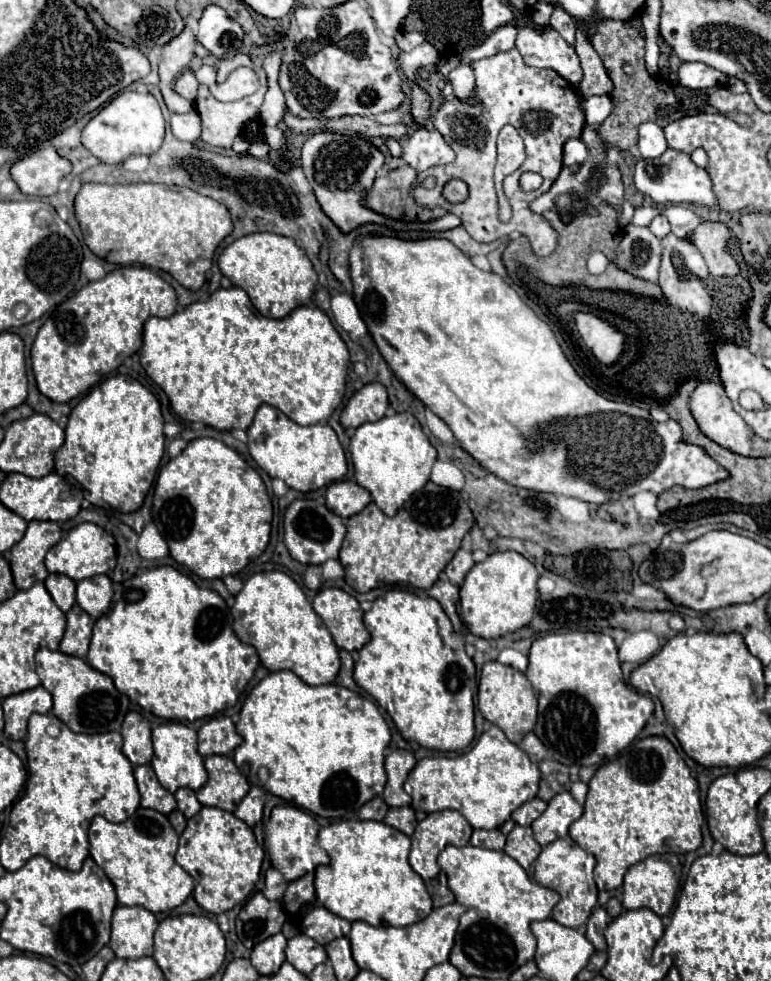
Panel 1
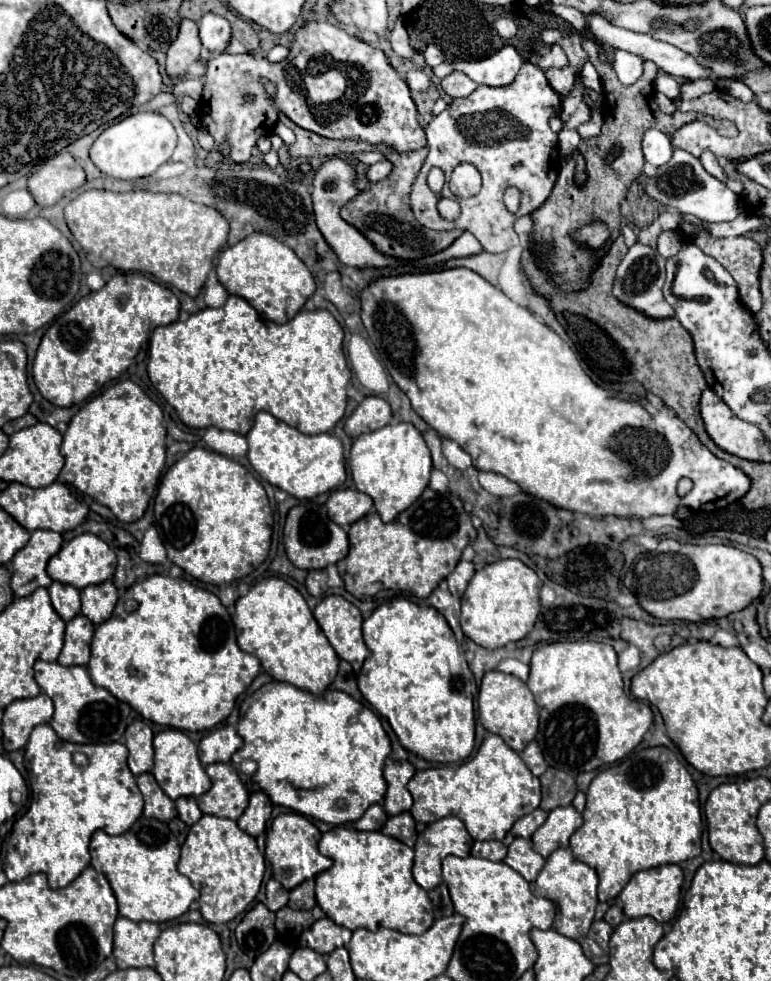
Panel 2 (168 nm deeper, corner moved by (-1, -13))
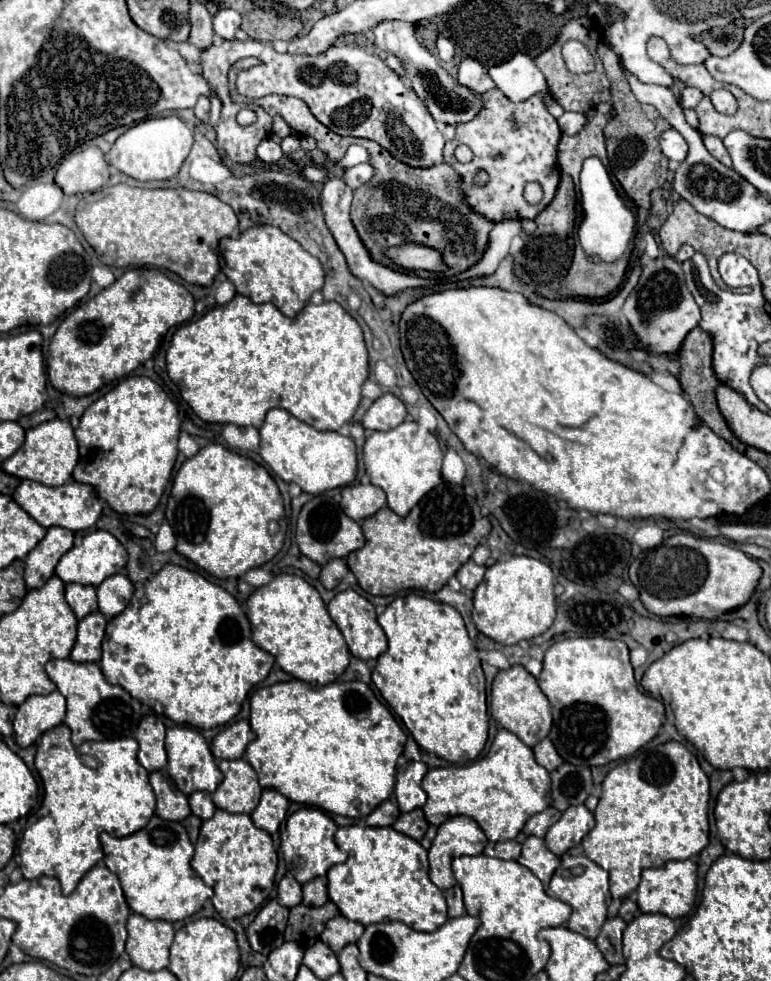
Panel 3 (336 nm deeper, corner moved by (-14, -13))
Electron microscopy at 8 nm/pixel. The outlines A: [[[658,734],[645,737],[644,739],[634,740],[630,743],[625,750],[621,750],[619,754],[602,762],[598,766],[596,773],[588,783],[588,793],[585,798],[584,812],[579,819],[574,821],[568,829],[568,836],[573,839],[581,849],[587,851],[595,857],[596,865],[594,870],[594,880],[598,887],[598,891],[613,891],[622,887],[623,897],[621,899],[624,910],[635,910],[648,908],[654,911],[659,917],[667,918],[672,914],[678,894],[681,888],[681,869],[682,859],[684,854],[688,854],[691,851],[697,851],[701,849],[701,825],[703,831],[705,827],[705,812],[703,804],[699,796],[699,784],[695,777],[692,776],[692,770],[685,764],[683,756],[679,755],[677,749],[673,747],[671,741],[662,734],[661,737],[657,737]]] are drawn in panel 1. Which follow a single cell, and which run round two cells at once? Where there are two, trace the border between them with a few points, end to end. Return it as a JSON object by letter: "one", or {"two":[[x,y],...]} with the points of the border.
{"A":{"two":[[680,857],[674,852],[646,856],[624,873],[622,886]]}}

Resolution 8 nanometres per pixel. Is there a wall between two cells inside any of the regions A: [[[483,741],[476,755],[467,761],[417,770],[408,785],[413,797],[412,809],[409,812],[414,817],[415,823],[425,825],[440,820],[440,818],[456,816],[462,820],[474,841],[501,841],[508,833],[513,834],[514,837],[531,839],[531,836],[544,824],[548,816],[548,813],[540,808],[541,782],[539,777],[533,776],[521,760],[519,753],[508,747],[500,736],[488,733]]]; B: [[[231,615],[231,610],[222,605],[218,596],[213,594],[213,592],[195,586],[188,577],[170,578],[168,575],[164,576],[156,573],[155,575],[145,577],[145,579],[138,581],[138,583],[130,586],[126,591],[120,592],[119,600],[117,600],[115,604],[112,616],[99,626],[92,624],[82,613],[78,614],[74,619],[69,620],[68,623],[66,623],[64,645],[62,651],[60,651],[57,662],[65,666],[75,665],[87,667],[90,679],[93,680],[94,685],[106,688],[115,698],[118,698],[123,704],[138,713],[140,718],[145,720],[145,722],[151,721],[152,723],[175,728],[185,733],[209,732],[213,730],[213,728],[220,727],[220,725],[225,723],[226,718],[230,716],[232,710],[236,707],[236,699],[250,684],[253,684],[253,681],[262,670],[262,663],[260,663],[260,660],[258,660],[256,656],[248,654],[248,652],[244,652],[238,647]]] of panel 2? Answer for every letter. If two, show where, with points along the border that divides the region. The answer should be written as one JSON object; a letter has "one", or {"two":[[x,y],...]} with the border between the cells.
{"A":{"two":[[539,807],[522,815],[511,826],[510,832]]},"B":{"two":[[95,626],[90,642],[87,666]]}}

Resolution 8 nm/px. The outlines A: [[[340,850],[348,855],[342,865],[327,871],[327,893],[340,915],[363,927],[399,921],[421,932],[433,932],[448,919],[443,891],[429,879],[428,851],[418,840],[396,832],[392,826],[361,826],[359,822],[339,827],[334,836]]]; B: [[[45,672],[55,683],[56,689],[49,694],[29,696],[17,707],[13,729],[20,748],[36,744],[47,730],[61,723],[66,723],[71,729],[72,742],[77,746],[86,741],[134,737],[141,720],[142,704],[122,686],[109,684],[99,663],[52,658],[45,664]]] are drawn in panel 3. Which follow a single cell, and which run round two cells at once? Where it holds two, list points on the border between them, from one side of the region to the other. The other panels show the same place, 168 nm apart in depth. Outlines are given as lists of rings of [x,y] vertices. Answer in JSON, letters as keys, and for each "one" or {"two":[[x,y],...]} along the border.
{"A":"one","B":{"two":[[55,689],[63,696],[65,701],[64,722]]}}

